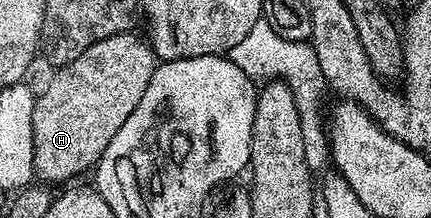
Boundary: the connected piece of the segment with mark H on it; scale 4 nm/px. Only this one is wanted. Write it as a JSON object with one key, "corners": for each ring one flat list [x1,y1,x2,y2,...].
{"corners":[[131,30,112,34,112,38,104,38,80,58,61,65,58,72,46,84,43,92,37,93,32,110,32,136,34,138,34,175,47,185,62,184,81,172,89,173,97,165,104,154,108,142,116,138,116,130,128,122,128,114,140,106,140,98,144,98,144,90,148,90,148,82,152,82,152,74,156,67,154,49,145,39]]}

